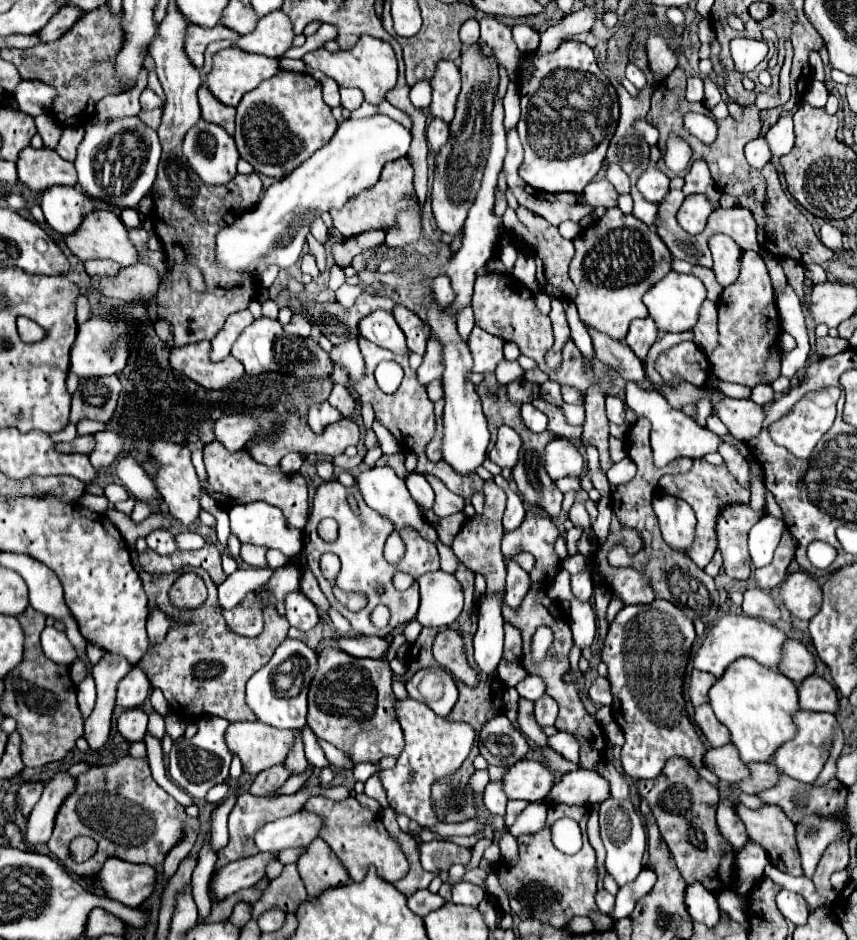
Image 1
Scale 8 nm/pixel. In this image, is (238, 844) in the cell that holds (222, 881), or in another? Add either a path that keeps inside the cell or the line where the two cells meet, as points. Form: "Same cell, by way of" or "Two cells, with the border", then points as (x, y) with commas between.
Two cells, with the border (217, 869), (223, 868), (225, 867), (225, 865), (228, 865), (229, 863), (236, 861), (237, 859), (257, 855), (257, 853), (259, 852)

